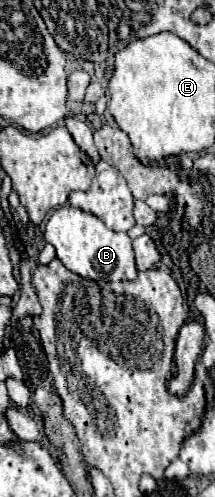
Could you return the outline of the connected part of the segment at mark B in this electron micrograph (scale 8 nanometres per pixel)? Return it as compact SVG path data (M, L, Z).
M62 206L56 208L46 224L46 242L50 242L56 248L56 256L60 262L94 282L102 280L134 280L138 276L136 264L134 264L134 250L132 250L132 240L126 232L114 232L104 226L100 218L94 214L88 214L80 208L72 206Z

